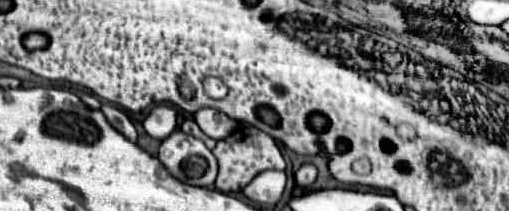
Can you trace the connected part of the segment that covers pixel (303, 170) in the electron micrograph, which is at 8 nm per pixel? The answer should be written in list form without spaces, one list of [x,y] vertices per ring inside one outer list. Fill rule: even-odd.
[[[307,164],[307,166],[301,166],[297,172],[295,172],[295,180],[301,188],[309,188],[315,180],[317,180],[317,168],[313,164]]]

